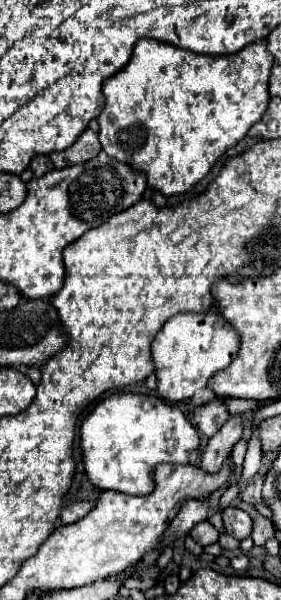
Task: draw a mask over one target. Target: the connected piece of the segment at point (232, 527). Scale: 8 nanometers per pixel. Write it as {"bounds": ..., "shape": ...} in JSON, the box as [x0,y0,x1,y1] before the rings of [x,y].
{"bounds":[223,507,253,539],"shape":[[[227,507],[223,511],[223,523],[225,523],[225,531],[237,539],[245,539],[251,535],[253,521],[249,513],[245,513],[239,507]]]}

